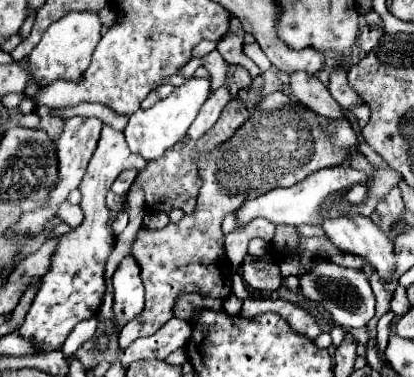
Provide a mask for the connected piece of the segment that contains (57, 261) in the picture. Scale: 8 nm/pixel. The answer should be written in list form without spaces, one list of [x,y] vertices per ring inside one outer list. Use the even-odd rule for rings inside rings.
[[[103,127],[99,145],[89,161],[87,173],[79,185],[81,189],[81,209],[85,213],[85,221],[71,233],[61,235],[61,243],[57,247],[57,255],[53,255],[53,263],[49,273],[45,275],[43,287],[37,291],[37,297],[19,327],[19,333],[23,339],[29,339],[39,353],[49,353],[59,349],[71,329],[93,315],[97,315],[103,293],[105,293],[105,263],[109,253],[113,251],[113,235],[109,233],[109,209],[105,205],[105,195],[111,189],[117,175],[125,169],[143,169],[147,165],[145,159],[133,155],[125,143],[125,137],[121,131],[115,131],[111,127]]]

